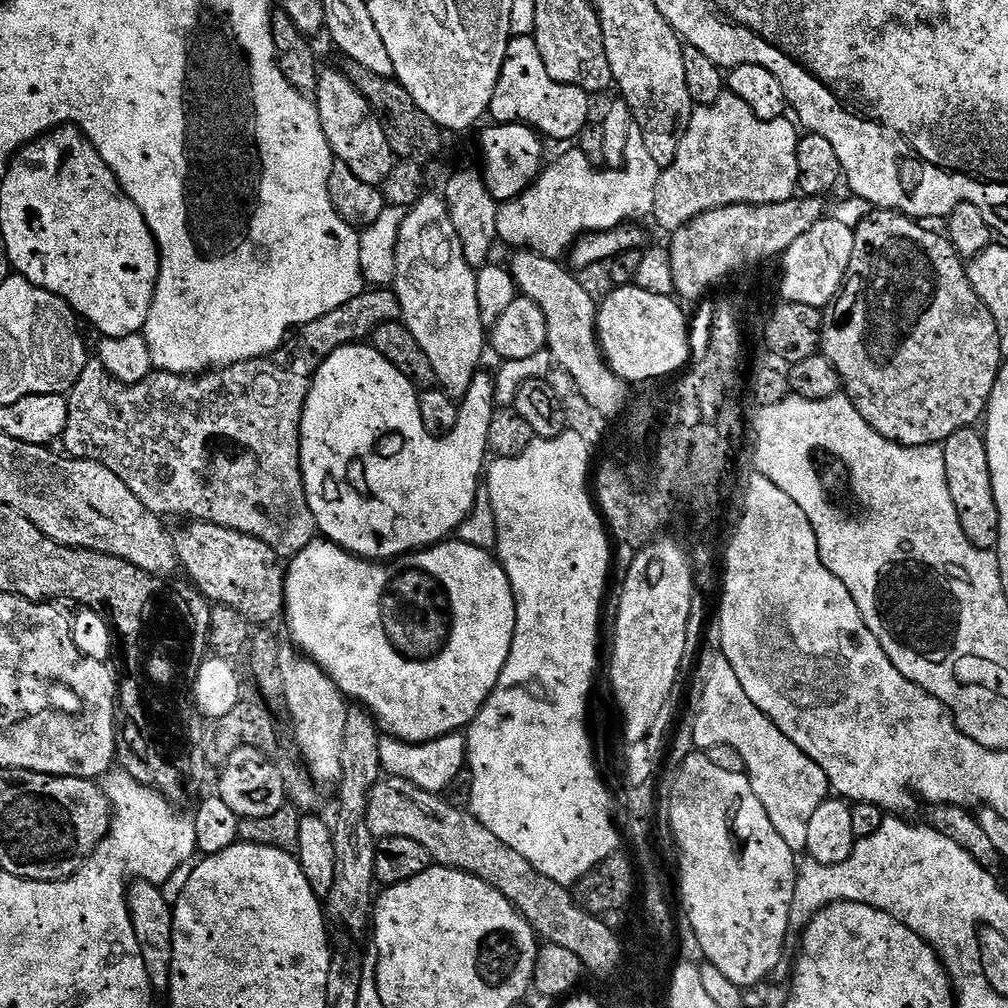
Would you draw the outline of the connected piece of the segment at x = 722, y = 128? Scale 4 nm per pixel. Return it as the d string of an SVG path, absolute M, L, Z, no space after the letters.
M725 91L713 104L699 105L669 168L661 171L650 213L668 234L715 208L735 204L777 204L797 195L797 125L788 118L763 120L733 92Z

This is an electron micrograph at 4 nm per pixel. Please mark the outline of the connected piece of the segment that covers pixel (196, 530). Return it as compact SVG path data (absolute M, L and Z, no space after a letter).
M201 520L195 522L185 523L185 528L181 530L180 533L175 533L172 536L172 545L176 548L176 559L178 561L179 567L184 568L184 572L189 576L187 579L191 581L197 592L204 597L205 600L211 602L213 605L225 604L230 606L234 610L238 610L238 614L242 614L242 618L246 618L249 625L252 626L272 626L275 625L276 619L283 617L285 615L284 610L284 577L286 575L285 565L282 563L281 557L277 556L276 551L270 546L266 546L266 542L262 542L258 538L254 538L250 534L242 534L238 530L230 530L226 526L218 526L217 524L207 524Z

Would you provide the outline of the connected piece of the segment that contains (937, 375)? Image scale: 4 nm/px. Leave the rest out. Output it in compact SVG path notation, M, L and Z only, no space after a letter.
M872 210L869 216L854 228L854 254L850 254L848 273L844 275L844 283L839 296L827 309L824 325L820 331L819 351L829 360L834 370L840 375L843 395L851 400L852 405L866 418L866 422L882 438L907 448L917 448L927 444L943 445L954 430L971 428L981 423L988 410L988 399L994 390L994 382L1000 373L1001 364L1006 357L1002 354L1002 346L998 338L998 326L994 326L994 314L986 310L986 303L975 293L974 286L967 277L965 261L956 253L947 235L931 232L931 227L917 222L911 216L903 216L891 210Z

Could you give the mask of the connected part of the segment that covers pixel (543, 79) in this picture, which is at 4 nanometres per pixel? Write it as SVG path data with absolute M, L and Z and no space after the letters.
M513 36L506 46L506 58L494 90L490 116L497 124L527 124L541 137L552 140L572 140L590 123L592 112L589 93L573 84L554 82L538 54L538 46L532 36Z

